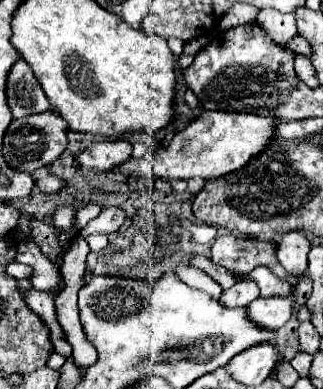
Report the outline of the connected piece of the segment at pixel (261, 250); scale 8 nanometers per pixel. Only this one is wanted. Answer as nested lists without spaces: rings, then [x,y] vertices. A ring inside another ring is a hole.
[[[220,236],[212,244],[212,260],[234,274],[248,274],[256,266],[270,268],[278,278],[296,286],[302,276],[288,274],[276,258],[276,242],[262,242],[246,236]]]

